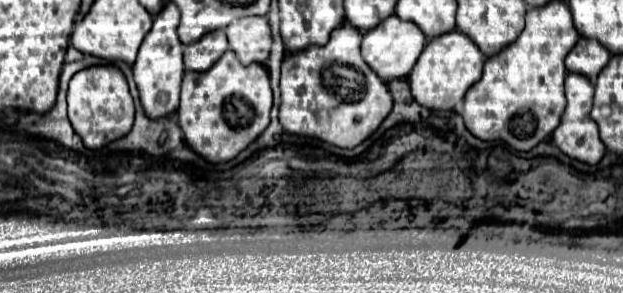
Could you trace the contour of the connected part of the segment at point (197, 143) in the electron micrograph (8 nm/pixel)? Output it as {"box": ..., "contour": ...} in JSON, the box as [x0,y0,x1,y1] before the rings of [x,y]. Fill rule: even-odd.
{"box":[177,50,273,164],"contour":[[[227,50],[209,70],[185,72],[177,116],[191,150],[217,164],[235,158],[267,128],[271,104],[273,96],[267,68],[263,64],[243,66],[237,54]]]}

